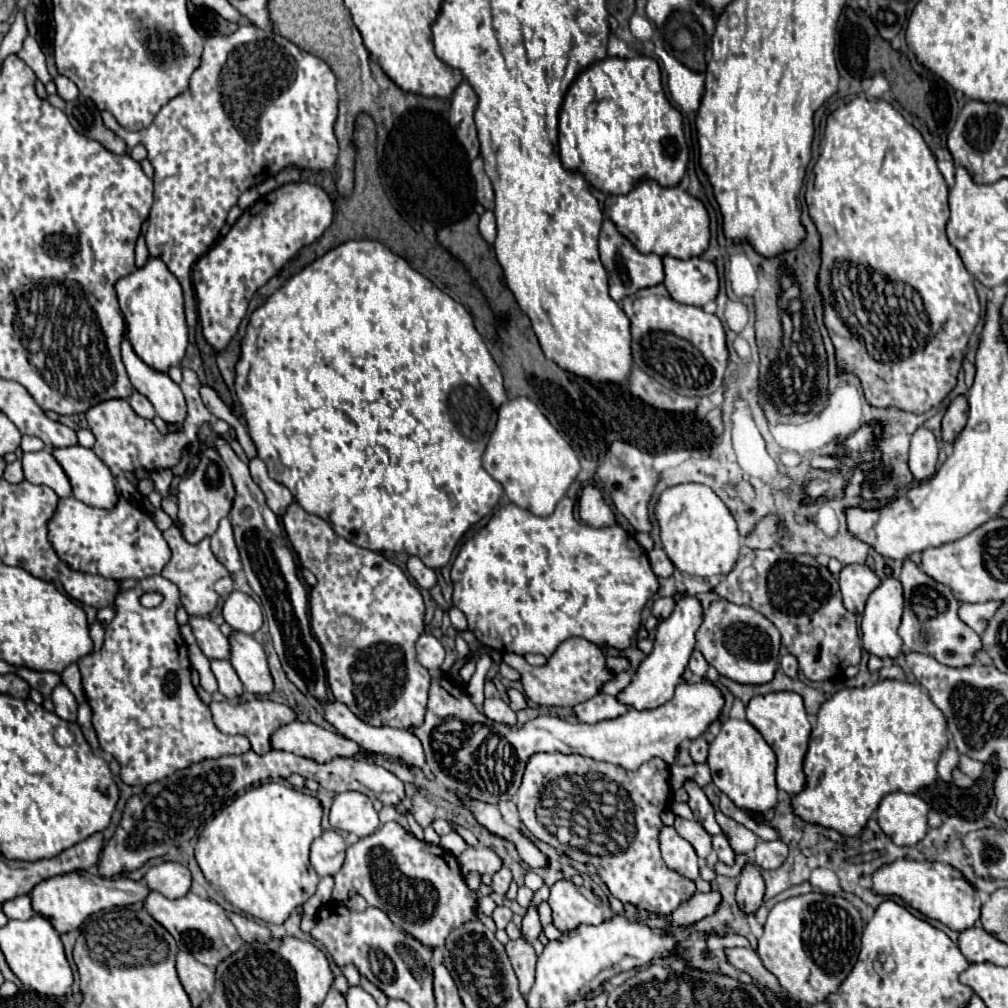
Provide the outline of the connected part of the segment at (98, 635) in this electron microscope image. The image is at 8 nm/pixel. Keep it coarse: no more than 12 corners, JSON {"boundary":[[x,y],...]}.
{"boundary":[[98,619],[90,625],[94,651],[102,647],[104,625]]}

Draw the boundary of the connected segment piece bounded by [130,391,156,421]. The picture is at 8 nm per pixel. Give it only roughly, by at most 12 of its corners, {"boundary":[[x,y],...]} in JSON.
{"boundary":[[138,391],[132,393],[130,405],[140,417],[152,421],[154,407]]}

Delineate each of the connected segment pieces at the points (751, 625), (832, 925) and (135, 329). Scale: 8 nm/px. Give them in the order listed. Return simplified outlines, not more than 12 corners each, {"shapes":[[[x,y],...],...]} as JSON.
{"shapes":[[[746,605],[704,611],[696,649],[720,675],[772,681],[780,633]],[[850,901],[772,907],[756,951],[796,1001],[824,1003],[856,965]],[[150,257],[116,293],[134,353],[160,373],[188,345],[178,279]]]}

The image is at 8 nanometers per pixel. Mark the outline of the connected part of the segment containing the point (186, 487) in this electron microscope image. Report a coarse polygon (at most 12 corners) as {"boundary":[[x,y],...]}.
{"boundary":[[204,443],[194,473],[176,489],[188,543],[228,517],[234,485],[218,451]]}

